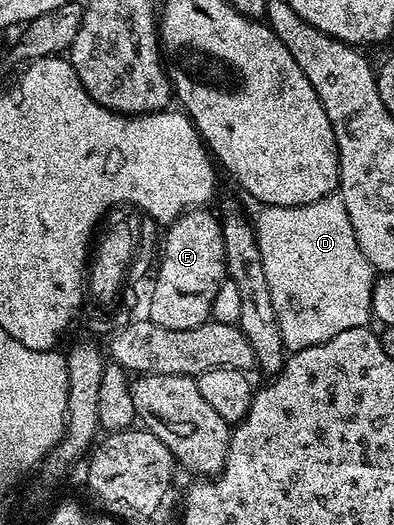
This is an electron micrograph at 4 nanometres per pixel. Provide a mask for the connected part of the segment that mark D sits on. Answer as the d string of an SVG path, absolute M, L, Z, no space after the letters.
M337 194L321 198L317 202L309 202L305 206L273 206L260 207L260 212L253 216L255 237L261 250L261 262L265 262L265 278L269 278L269 294L273 294L273 310L277 310L277 322L283 335L283 343L288 353L300 352L309 346L317 346L329 342L329 338L341 334L341 330L366 328L372 323L371 289L375 287L377 279L376 269L370 267L361 254L361 246L357 246L357 238L353 234L353 226L347 221L345 202Z

